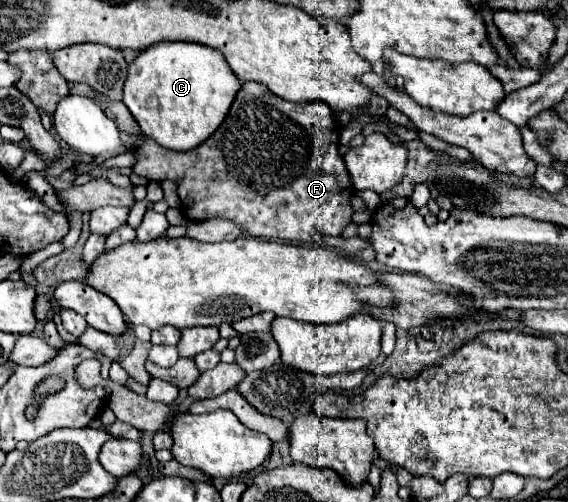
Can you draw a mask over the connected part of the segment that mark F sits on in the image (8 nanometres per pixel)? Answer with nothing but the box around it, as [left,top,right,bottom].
[133,82,355,242]

